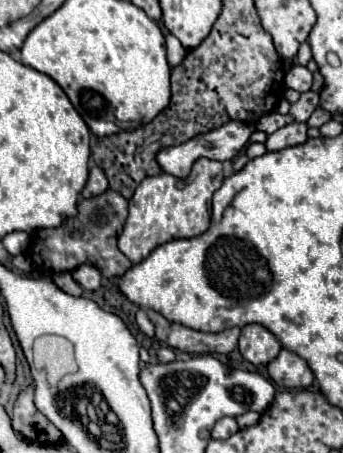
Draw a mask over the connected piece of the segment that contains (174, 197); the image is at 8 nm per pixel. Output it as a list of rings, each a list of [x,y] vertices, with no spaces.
[[[199,158],[191,174],[181,180],[171,174],[159,174],[145,178],[133,192],[129,200],[129,216],[119,234],[119,250],[133,262],[139,264],[147,258],[157,246],[177,240],[177,238],[193,238],[207,230],[209,226],[209,208],[211,196],[223,182],[223,164],[209,158]]]

